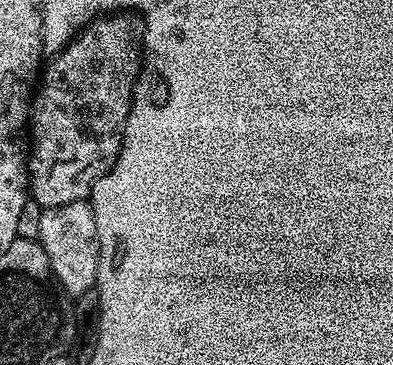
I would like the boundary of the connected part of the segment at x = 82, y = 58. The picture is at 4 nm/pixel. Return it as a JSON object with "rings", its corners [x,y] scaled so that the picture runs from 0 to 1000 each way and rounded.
{"rings":[[[249,47],[234,55],[234,60],[229,60],[224,71],[219,71],[214,82],[204,88],[204,93],[198,93],[193,101],[176,110],[173,123],[168,123],[168,129],[158,134],[158,140],[142,142],[142,148],[132,153],[135,175],[127,178],[125,195],[135,205],[155,205],[155,208],[150,208],[148,216],[140,219],[137,227],[130,230],[127,238],[120,241],[117,249],[109,252],[104,260],[104,296],[99,296],[97,304],[92,296],[89,334],[81,340],[81,348],[87,345],[84,348],[84,414],[79,403],[79,422],[71,427],[71,436],[69,436],[69,523],[71,523],[71,532],[79,537],[79,545],[94,553],[99,564],[107,567],[107,573],[117,567],[148,567],[150,562],[165,562],[170,556],[201,556],[201,553],[224,548],[229,537],[234,537],[237,532],[237,512],[252,496],[252,485],[262,485],[265,479],[270,479],[275,468],[280,468],[280,463],[285,463],[288,458],[295,458],[298,452],[298,422],[305,419],[305,414],[310,411],[308,384],[313,378],[313,362],[318,353],[318,323],[328,318],[328,304],[333,296],[333,274],[338,268],[338,230],[349,225],[349,205],[354,203],[354,197],[359,197],[359,153],[361,153],[361,142],[356,137],[349,140],[349,118],[344,110],[338,110],[336,90],[328,88],[328,79],[318,68],[316,58],[298,49],[308,49],[308,47]]]}

